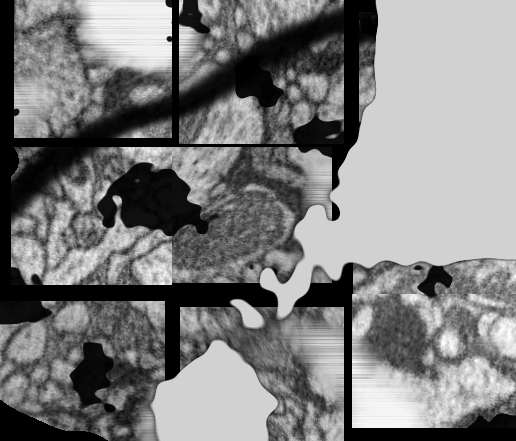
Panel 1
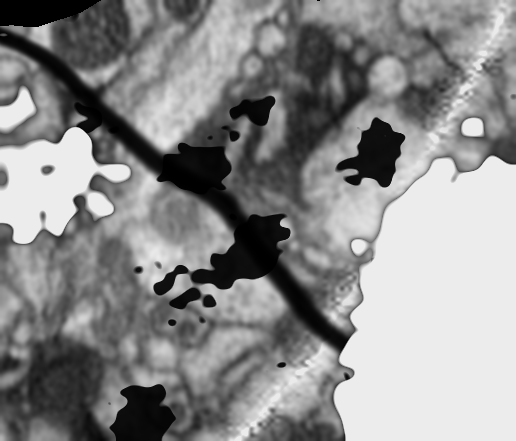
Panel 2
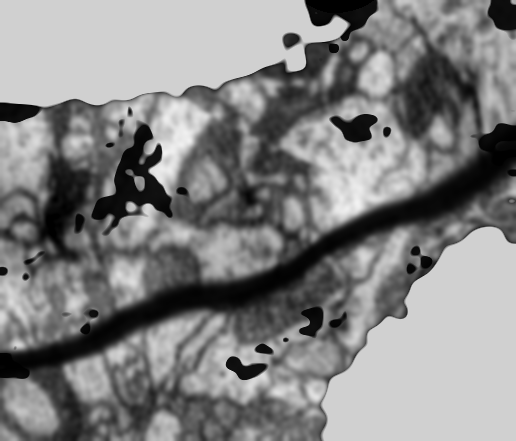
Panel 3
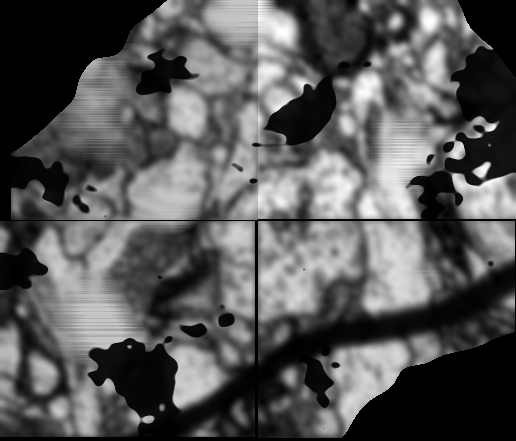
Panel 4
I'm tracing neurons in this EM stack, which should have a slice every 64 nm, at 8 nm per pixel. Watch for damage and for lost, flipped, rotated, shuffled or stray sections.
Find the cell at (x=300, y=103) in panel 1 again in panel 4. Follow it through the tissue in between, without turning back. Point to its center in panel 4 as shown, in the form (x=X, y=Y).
(x=238, y=331)

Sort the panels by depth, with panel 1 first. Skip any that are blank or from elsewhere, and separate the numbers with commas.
1, 3, 2, 4

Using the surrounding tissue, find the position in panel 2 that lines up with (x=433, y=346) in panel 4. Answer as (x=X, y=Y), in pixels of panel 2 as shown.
(x=145, y=44)

